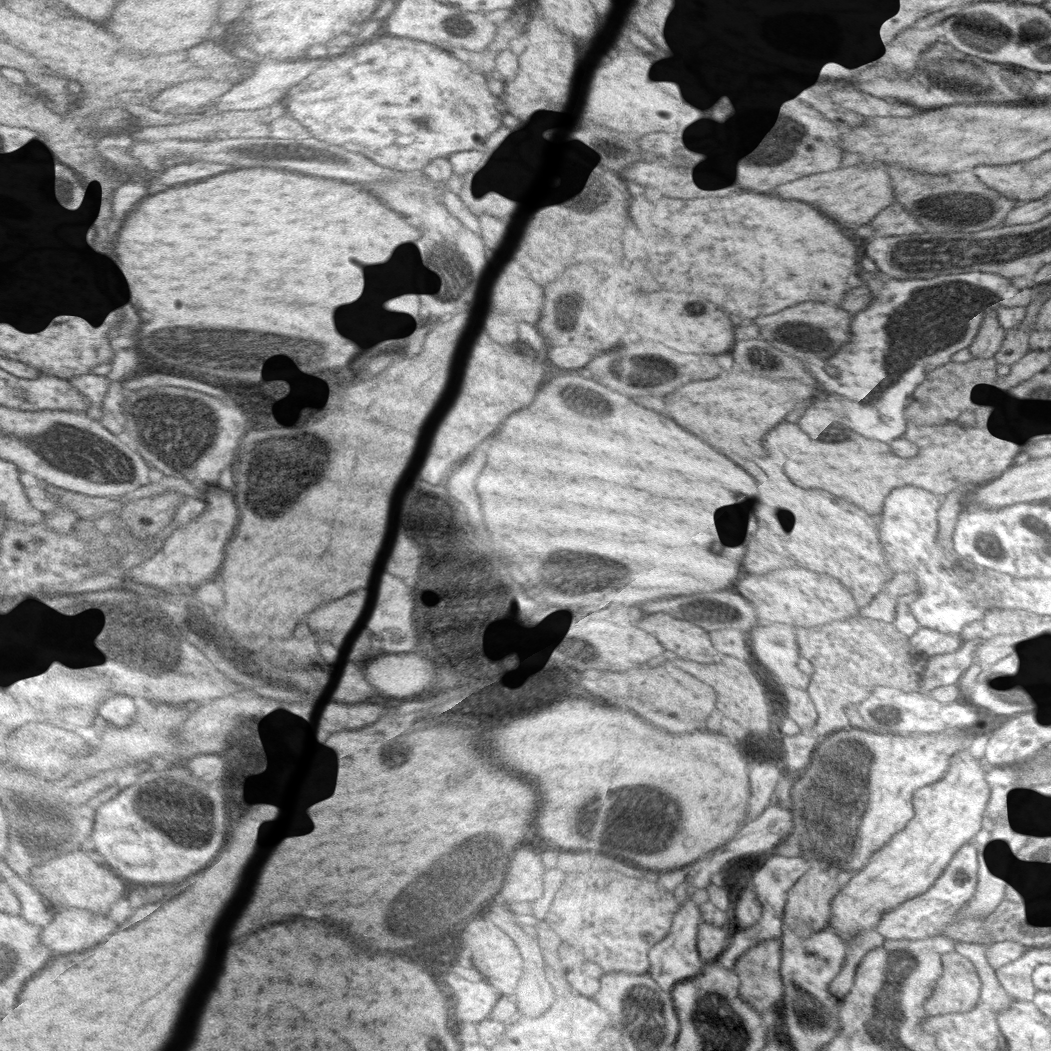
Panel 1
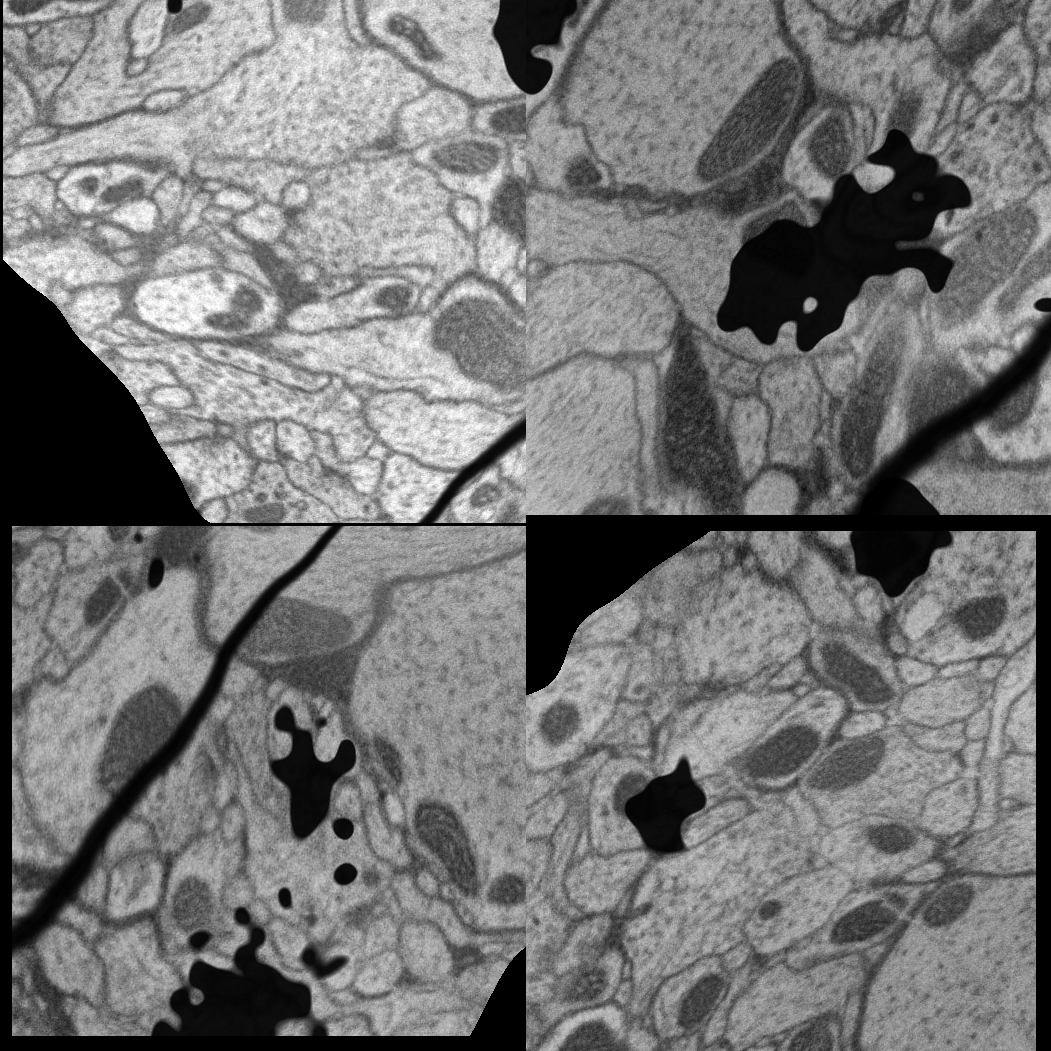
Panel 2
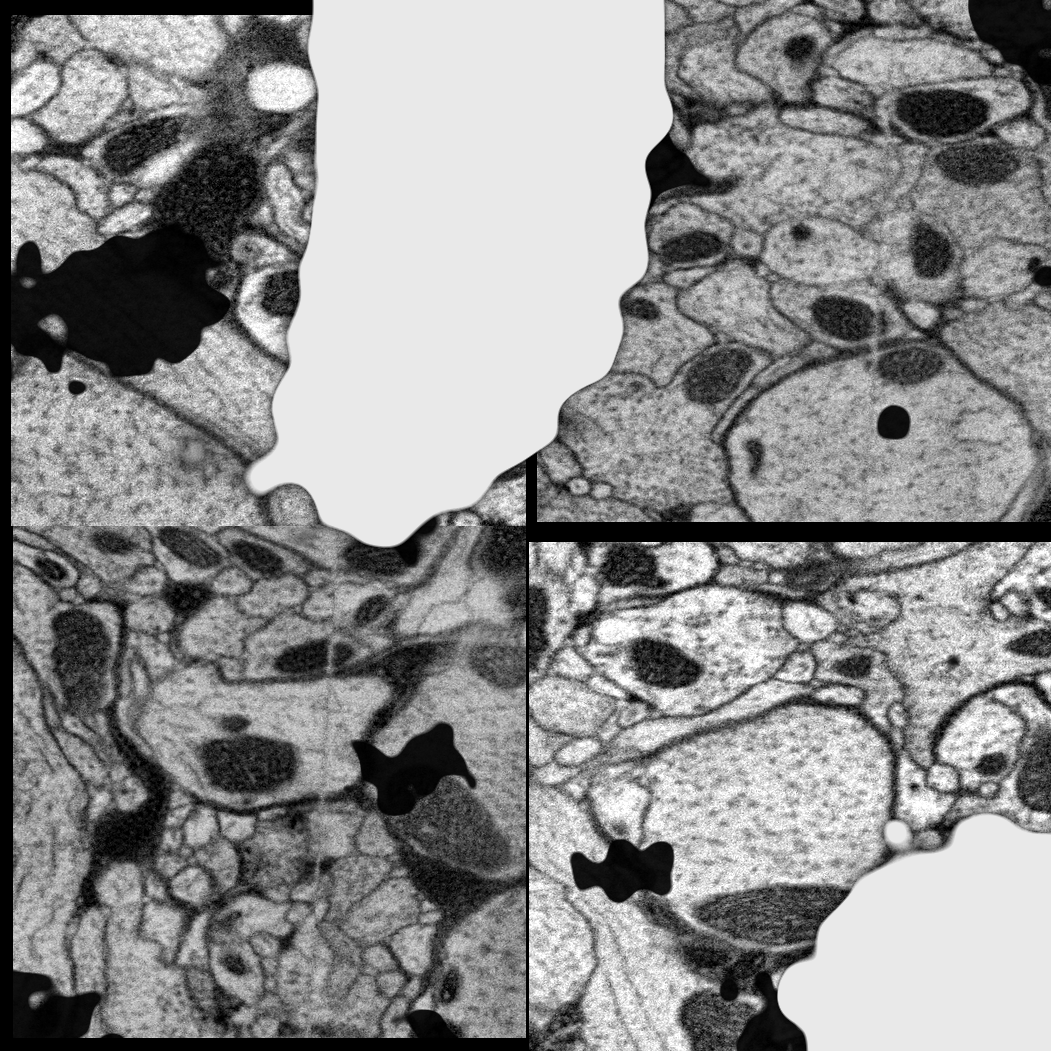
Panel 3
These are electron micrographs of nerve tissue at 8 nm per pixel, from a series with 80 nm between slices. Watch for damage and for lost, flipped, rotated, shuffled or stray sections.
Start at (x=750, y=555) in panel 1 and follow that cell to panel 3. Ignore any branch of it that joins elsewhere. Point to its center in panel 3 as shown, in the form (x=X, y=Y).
(x=654, y=446)

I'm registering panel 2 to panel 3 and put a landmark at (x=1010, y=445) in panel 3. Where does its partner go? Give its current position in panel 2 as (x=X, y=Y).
(x=601, y=383)

